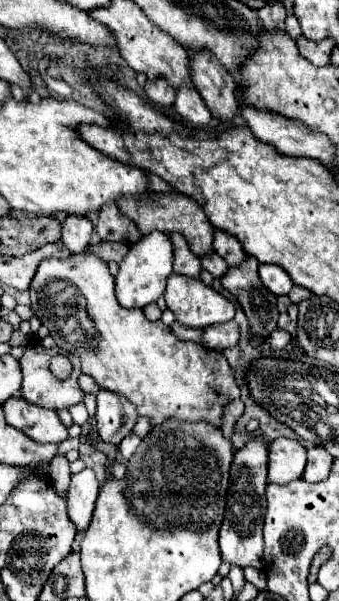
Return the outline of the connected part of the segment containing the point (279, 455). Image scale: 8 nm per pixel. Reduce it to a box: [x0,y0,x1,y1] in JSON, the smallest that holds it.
[269,438,307,484]

